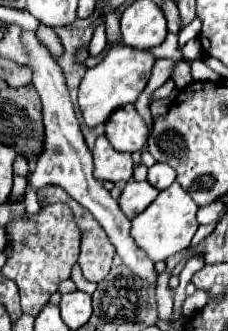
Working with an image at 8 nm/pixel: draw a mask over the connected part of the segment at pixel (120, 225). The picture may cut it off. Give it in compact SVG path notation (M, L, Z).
M24 30L22 42L26 44L26 50L30 54L30 68L34 72L32 84L42 98L42 106L44 106L42 116L44 116L44 134L46 134L42 154L38 154L38 166L30 178L30 186L34 186L34 188L60 186L62 190L66 190L78 204L82 204L86 210L90 210L92 216L100 222L100 226L106 230L110 242L114 244L114 248L120 254L120 258L124 260L124 264L136 276L148 280L148 282L156 282L158 274L154 272L152 260L130 236L132 222L124 216L118 202L110 196L110 192L102 186L102 182L92 176L92 154L90 154L88 146L84 144L84 136L80 132L80 126L78 126L78 120L76 120L76 114L74 114L74 108L70 102L70 94L66 88L66 80L64 80L64 74L62 74L58 62L40 44L40 40L36 38L34 32Z

